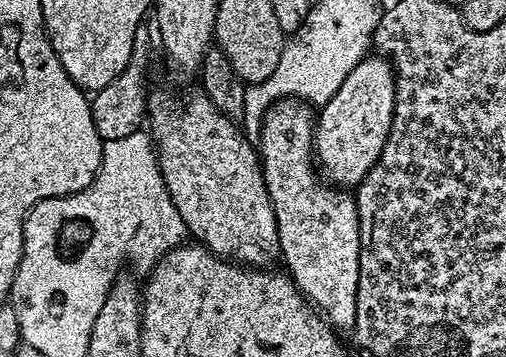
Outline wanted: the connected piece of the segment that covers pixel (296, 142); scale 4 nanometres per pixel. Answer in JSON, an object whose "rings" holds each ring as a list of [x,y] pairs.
{"rings":[[[279,98],[262,117],[262,131],[258,133],[256,149],[262,163],[264,184],[268,188],[268,196],[272,200],[276,216],[278,248],[281,261],[286,261],[285,269],[298,286],[298,291],[331,327],[350,328],[356,320],[356,292],[360,284],[358,203],[353,193],[335,188],[320,177],[314,153],[315,125],[316,114],[309,102],[297,98]]]}

